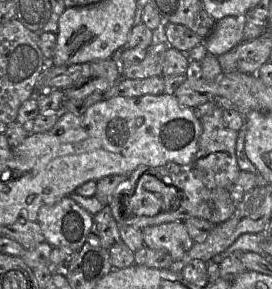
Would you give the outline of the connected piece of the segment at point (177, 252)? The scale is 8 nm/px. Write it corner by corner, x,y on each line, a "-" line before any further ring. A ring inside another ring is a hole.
170,222
142,230
144,246
164,249
174,261
180,260
191,249
194,241
189,236
183,222

